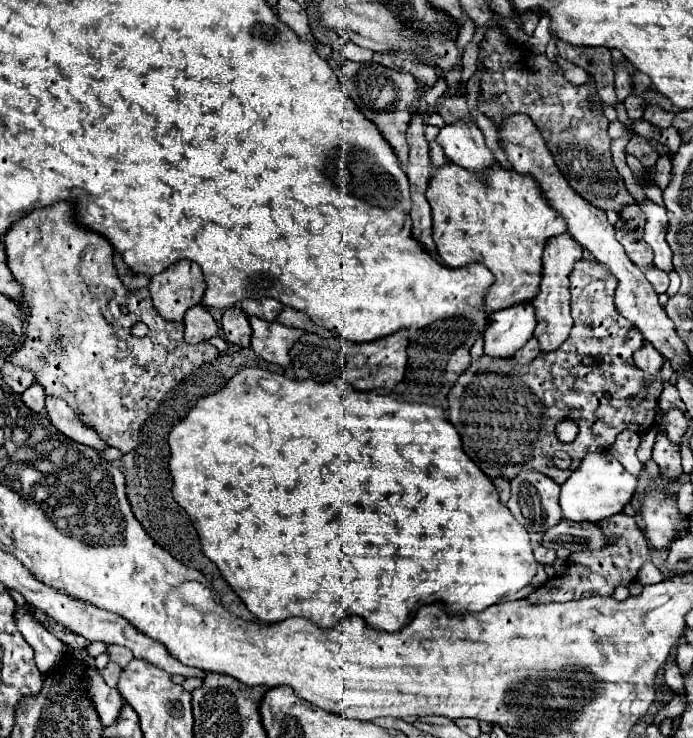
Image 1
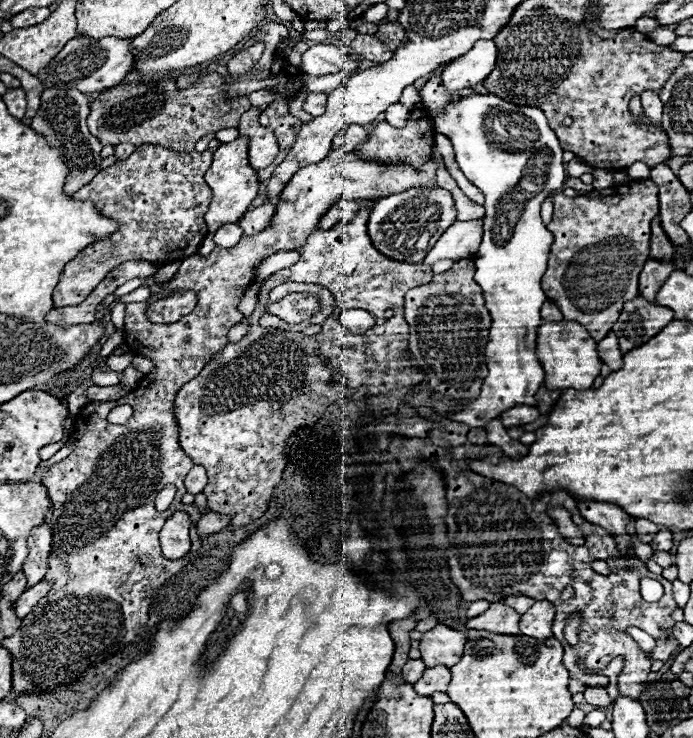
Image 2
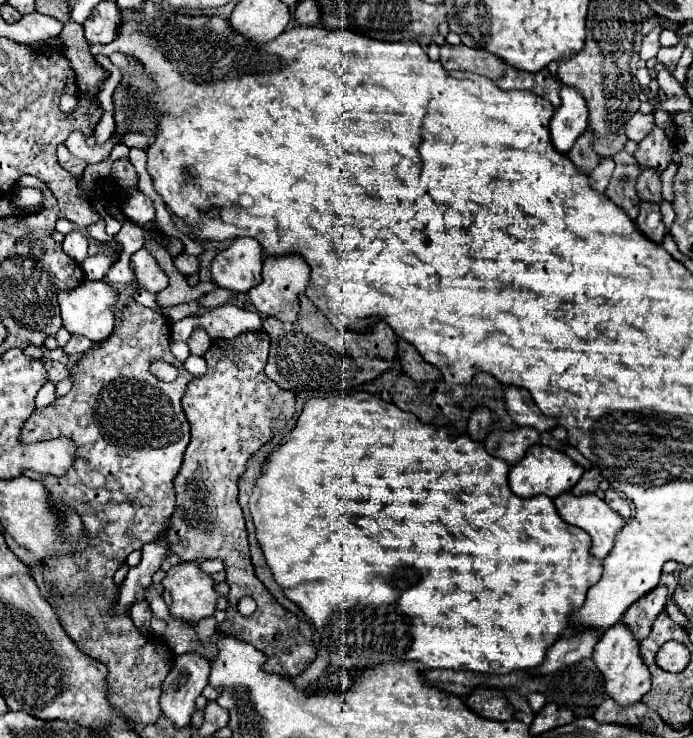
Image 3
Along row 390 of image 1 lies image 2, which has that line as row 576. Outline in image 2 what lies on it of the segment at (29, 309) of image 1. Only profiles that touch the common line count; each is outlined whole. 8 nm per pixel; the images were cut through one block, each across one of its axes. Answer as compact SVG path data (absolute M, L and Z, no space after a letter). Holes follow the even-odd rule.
M334 150L318 164L304 166L298 170L288 186L278 196L282 204L276 204L276 214L272 222L268 224L268 230L262 230L260 234L252 234L252 238L242 236L242 240L234 248L220 248L216 246L208 256L200 256L198 252L188 256L182 266L178 268L176 276L166 286L169 291L194 290L198 294L196 308L184 316L180 322L174 324L152 324L146 318L146 308L153 301L166 297L166 292L150 294L150 298L144 302L132 302L126 308L126 320L124 320L124 342L130 346L130 350L138 350L142 356L150 358L154 362L154 370L148 372L136 386L136 390L118 400L118 402L88 402L78 416L74 418L74 448L72 452L52 468L48 468L42 474L42 484L48 488L50 500L52 500L52 552L48 558L48 574L44 580L54 580L52 590L46 598L36 604L32 614L22 622L22 626L4 640L4 648L12 654L12 688L14 692L28 692L28 690L52 690L56 686L72 682L76 676L80 676L86 668L92 664L102 662L110 654L118 652L120 648L142 642L148 638L148 610L150 610L150 596L164 584L172 574L178 574L180 568L184 568L192 554L186 554L178 560L168 560L162 556L158 534L164 522L178 510L186 512L190 516L190 524L194 526L200 518L200 512L192 504L182 504L180 498L186 494L184 478L190 472L190 458L184 454L184 450L178 444L178 422L174 416L174 398L178 390L196 378L200 370L210 362L210 358L220 352L228 340L228 330L238 324L244 316L238 312L238 304L242 296L248 292L250 284L254 282L258 264L268 258L270 254L282 252L282 250L298 250L308 240L308 234L318 228L320 218L332 208L340 198L350 200L380 200L388 194L400 194L400 190L410 190L412 186L438 186L436 184L437 164L429 160L419 170L412 170L408 164L382 164L378 160L360 158L356 152L344 152ZM130 404L134 408L132 418L118 426L108 424L106 416L112 408ZM164 486L176 486L176 498L170 504L166 512L156 512L154 498Z

